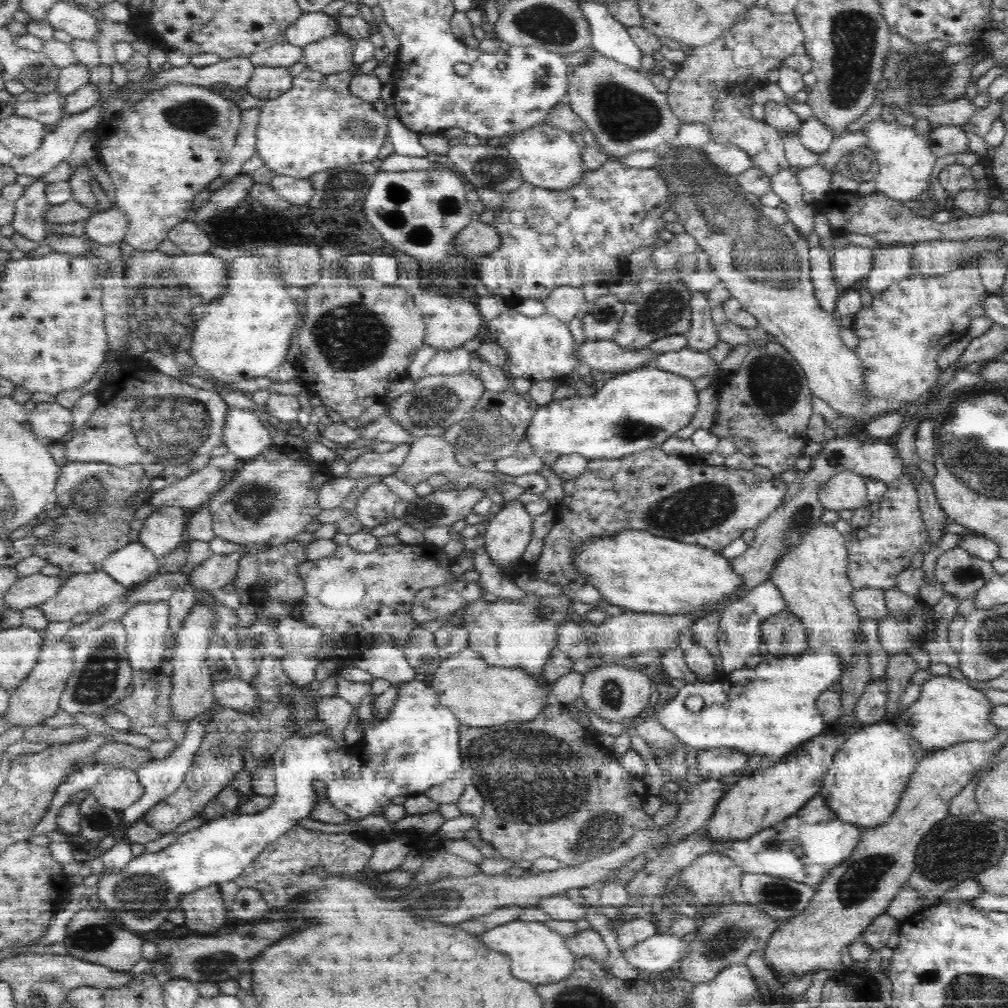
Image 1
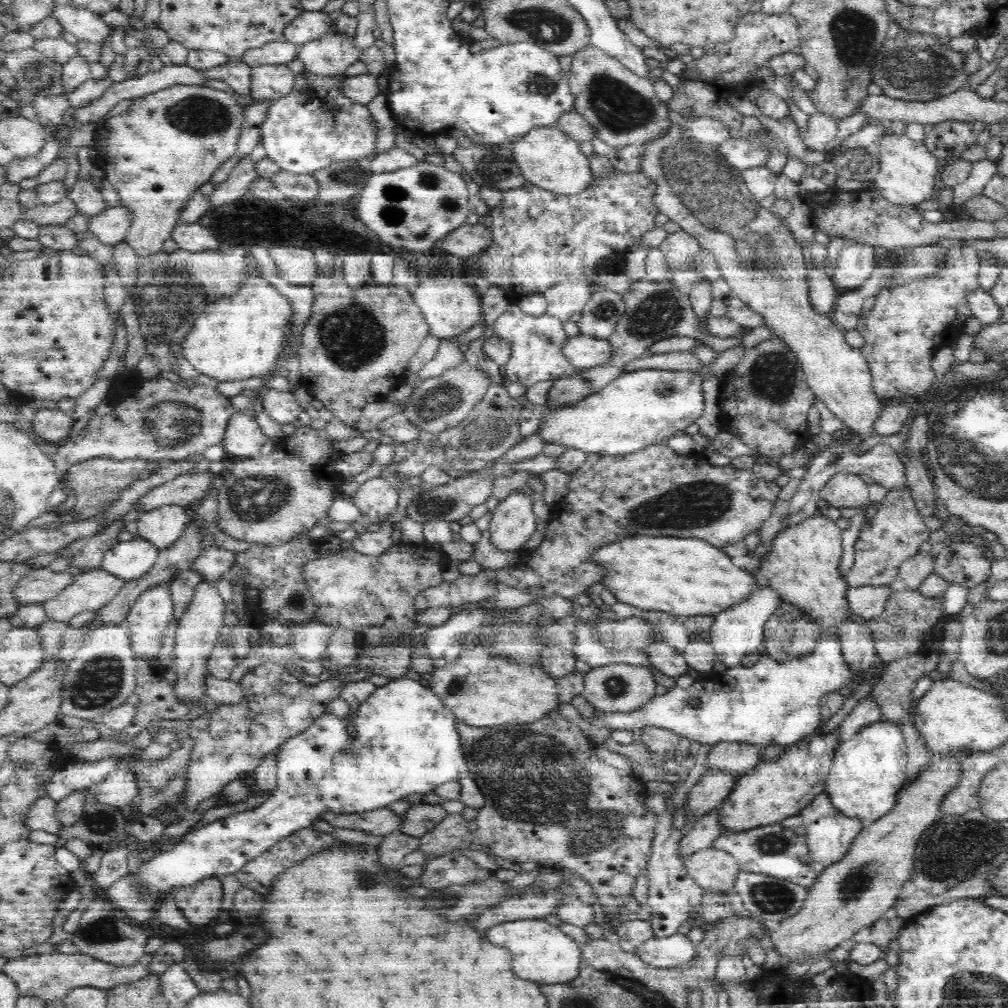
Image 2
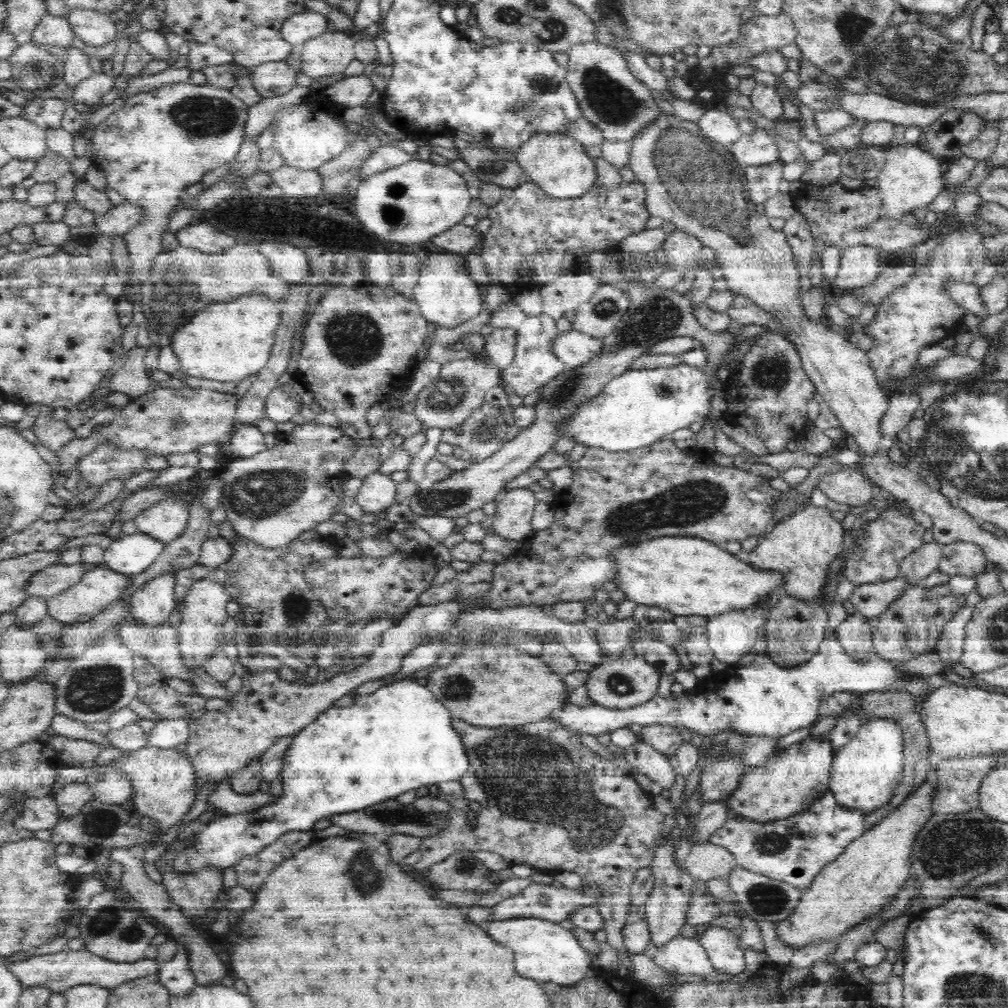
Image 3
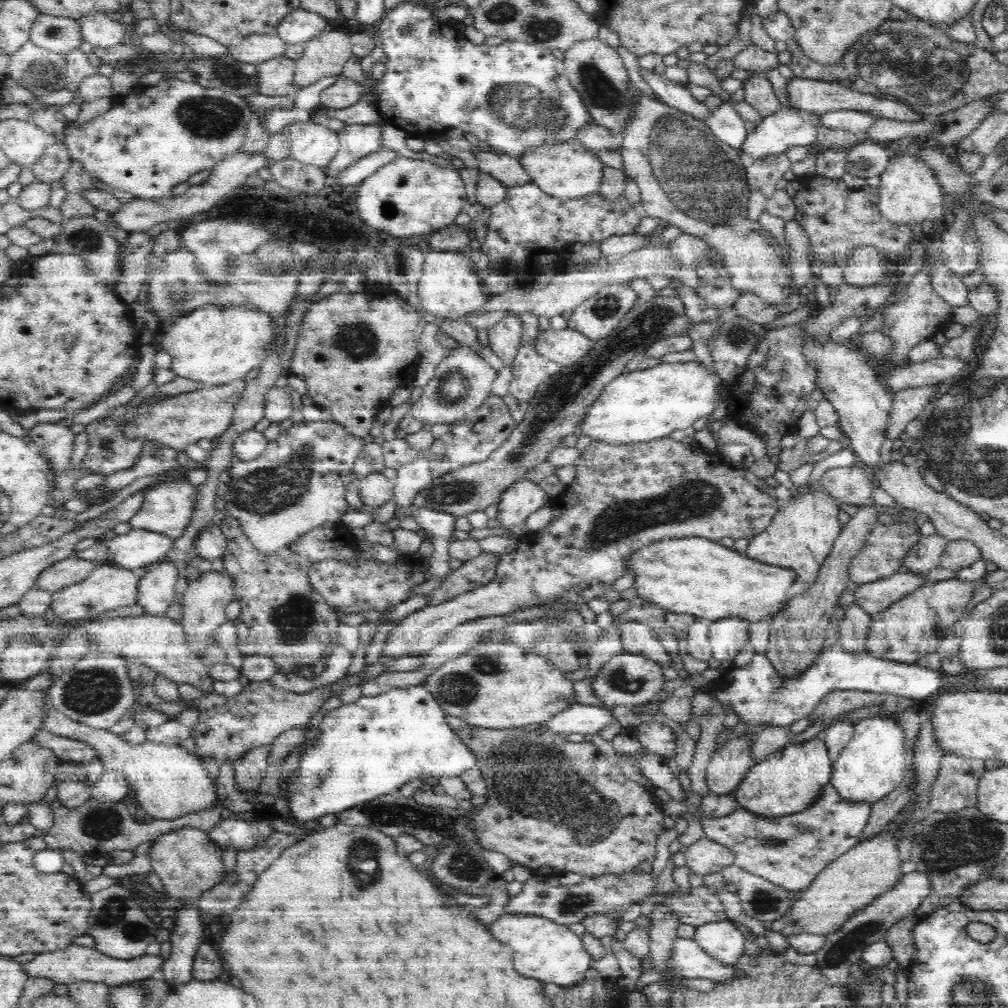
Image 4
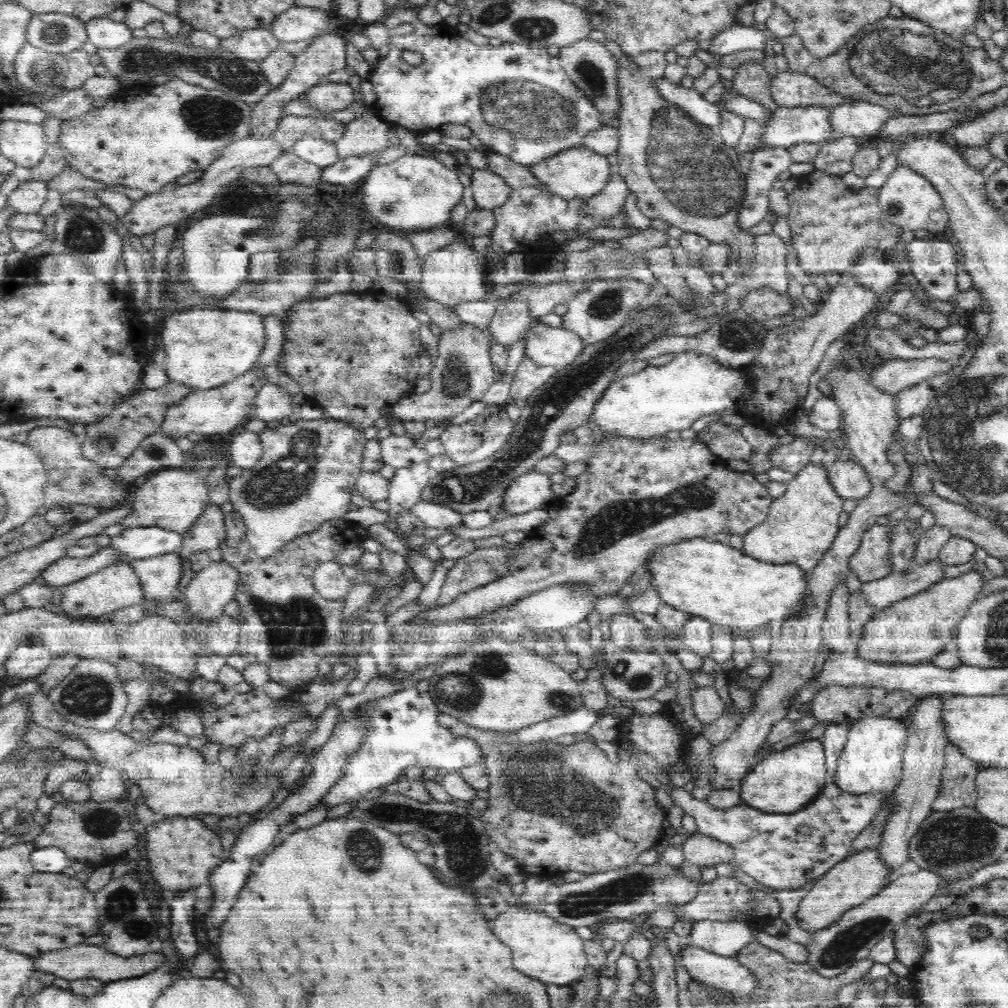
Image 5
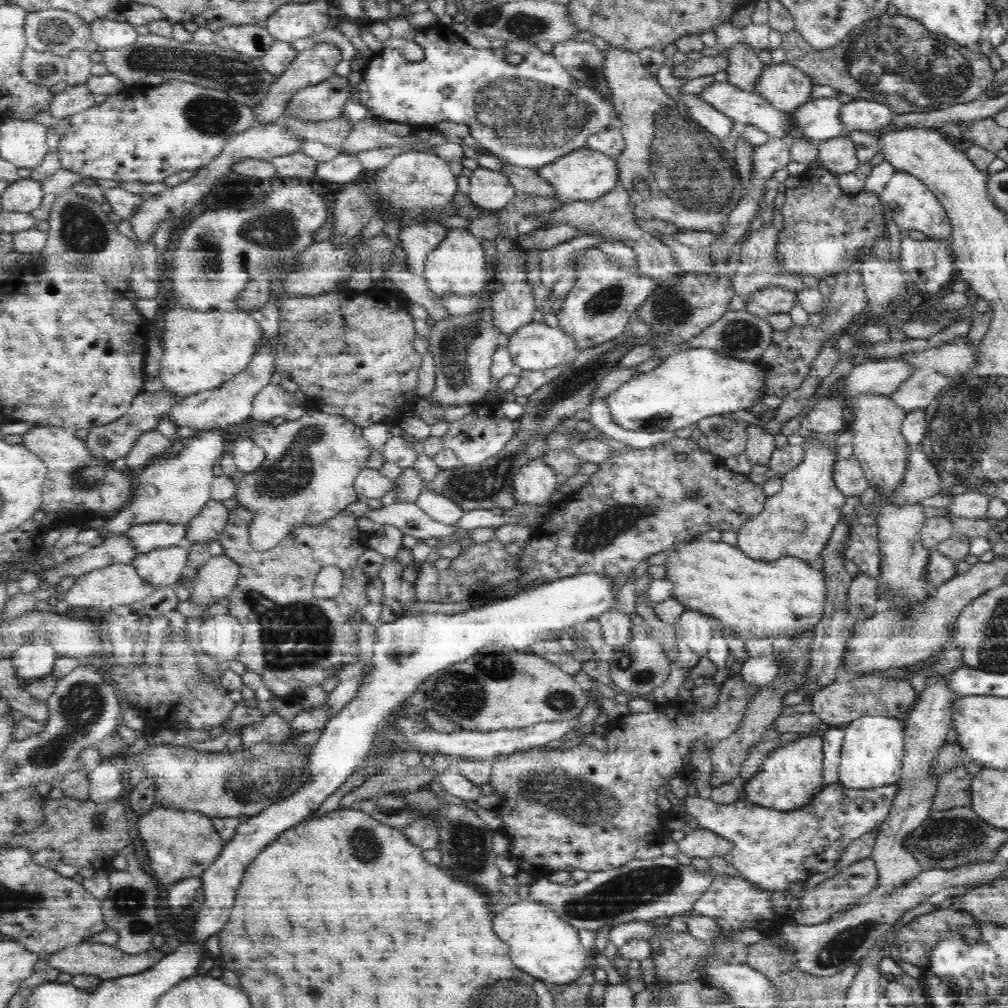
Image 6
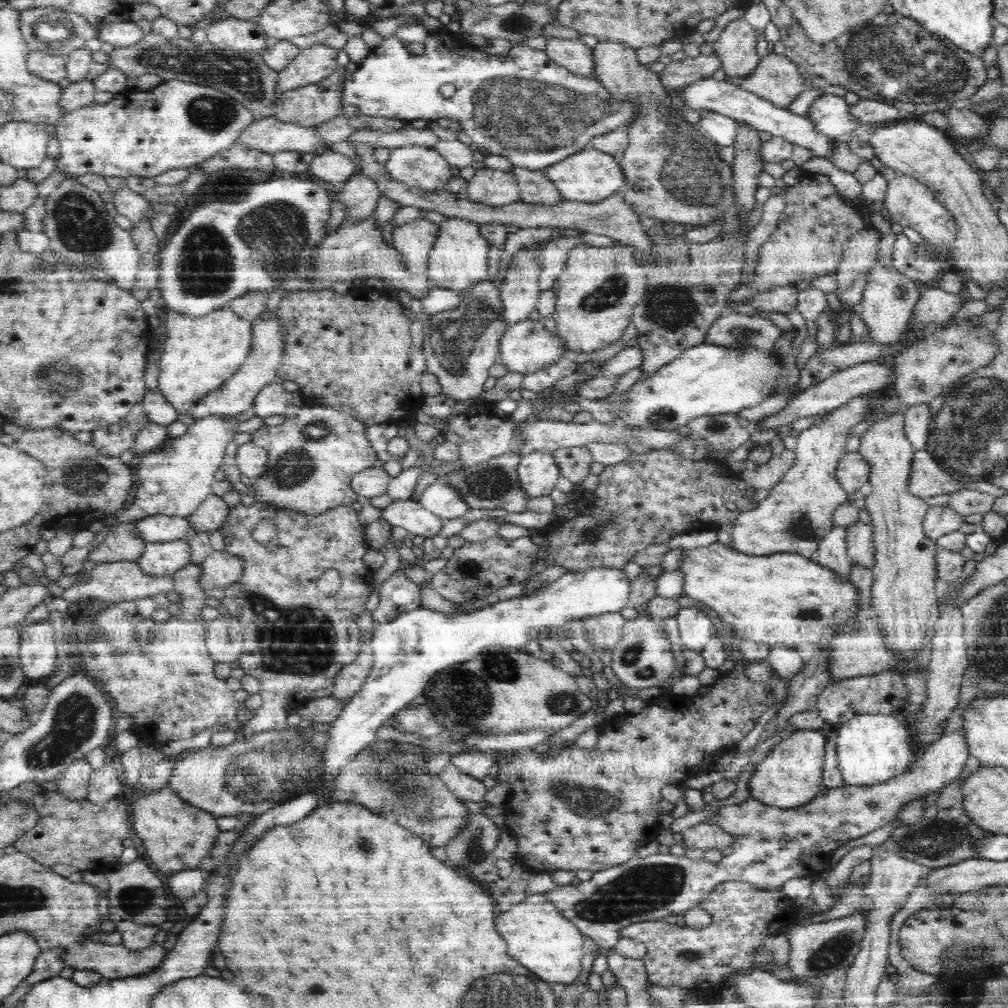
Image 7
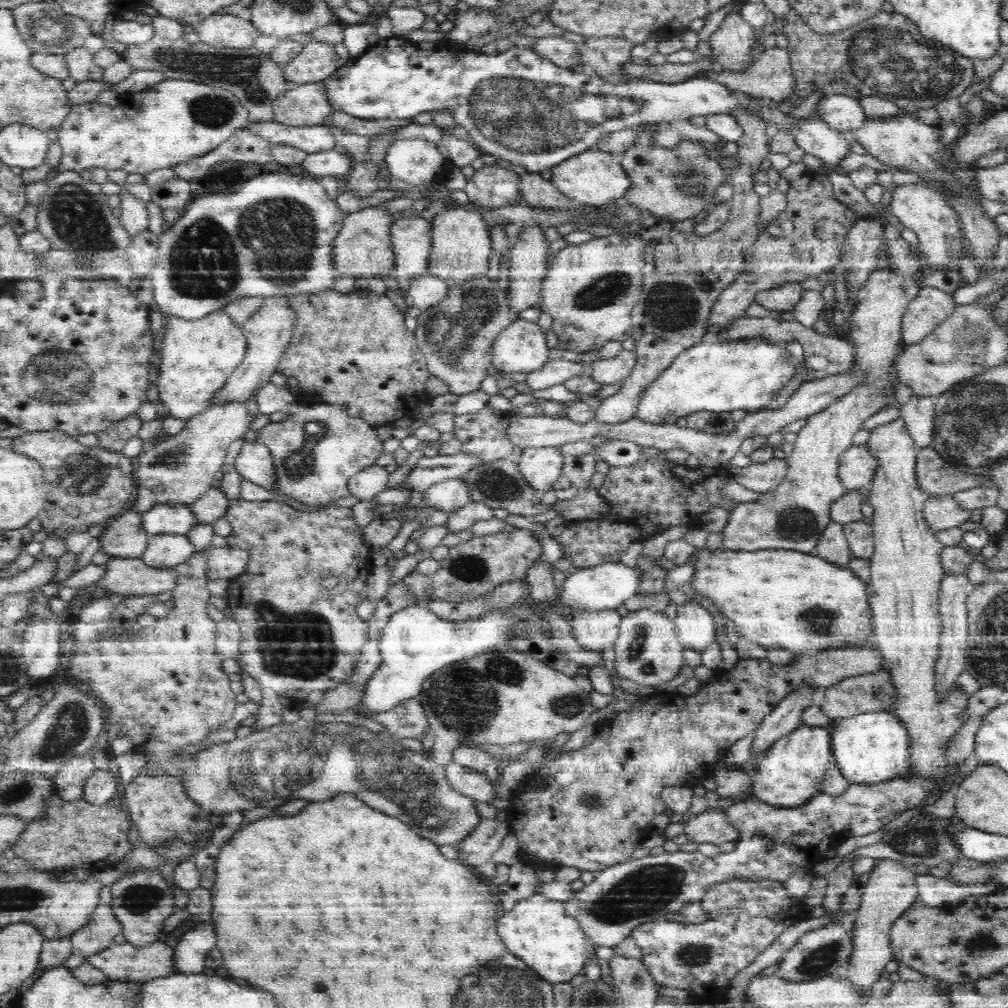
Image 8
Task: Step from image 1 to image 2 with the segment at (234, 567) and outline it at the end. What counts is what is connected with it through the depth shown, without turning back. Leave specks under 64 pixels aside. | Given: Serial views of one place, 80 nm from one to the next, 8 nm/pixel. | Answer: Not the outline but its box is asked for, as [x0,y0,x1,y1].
[192,545,236,584]

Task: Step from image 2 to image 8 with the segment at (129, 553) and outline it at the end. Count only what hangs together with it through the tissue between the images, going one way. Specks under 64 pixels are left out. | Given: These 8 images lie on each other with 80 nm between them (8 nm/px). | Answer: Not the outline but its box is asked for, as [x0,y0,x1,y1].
[141,504,198,535]

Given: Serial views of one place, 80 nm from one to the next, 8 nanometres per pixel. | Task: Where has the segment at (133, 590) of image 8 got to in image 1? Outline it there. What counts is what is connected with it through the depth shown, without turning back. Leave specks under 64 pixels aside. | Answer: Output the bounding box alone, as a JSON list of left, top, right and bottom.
[39,571,127,622]

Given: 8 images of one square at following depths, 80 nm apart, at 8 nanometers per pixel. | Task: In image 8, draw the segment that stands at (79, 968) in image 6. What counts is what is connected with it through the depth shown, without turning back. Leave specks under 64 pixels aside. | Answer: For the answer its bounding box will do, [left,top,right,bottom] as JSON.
[85,941,174,982]

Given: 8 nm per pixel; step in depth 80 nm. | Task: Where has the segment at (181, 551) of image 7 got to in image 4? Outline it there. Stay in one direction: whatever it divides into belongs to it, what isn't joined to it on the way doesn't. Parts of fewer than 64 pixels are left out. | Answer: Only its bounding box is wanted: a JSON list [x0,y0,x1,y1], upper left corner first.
[136,559,181,616]

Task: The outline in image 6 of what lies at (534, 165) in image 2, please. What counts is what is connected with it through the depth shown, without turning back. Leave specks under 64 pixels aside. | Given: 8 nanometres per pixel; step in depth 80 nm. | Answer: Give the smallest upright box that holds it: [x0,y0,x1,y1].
[537,146,619,202]

